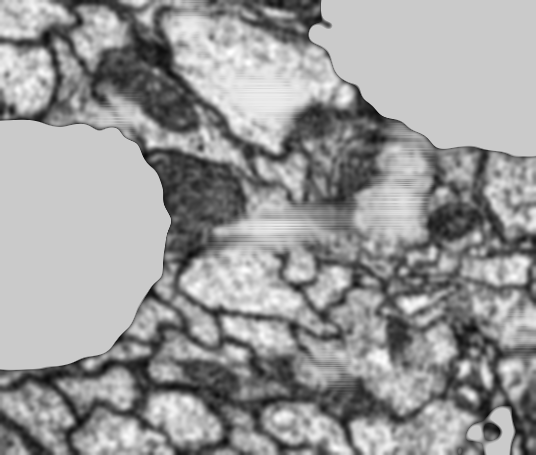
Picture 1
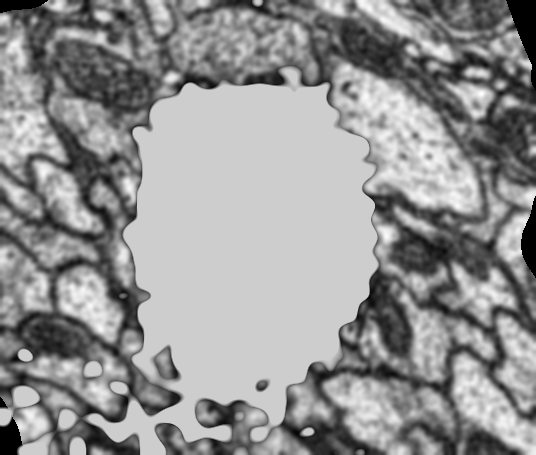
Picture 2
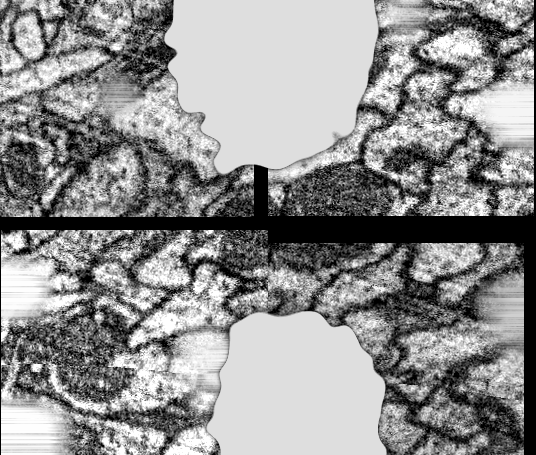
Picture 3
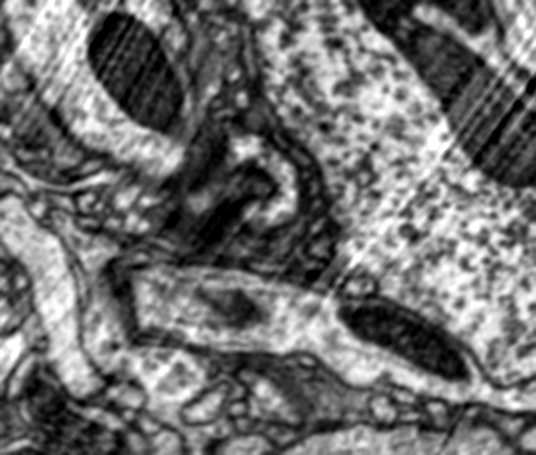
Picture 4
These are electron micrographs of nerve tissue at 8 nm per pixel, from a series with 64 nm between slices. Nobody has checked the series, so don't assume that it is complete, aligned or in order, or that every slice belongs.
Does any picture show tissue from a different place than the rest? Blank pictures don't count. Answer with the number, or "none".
4

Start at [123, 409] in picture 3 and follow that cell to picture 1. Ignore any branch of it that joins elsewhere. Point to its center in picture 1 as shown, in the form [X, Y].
[397, 366]

